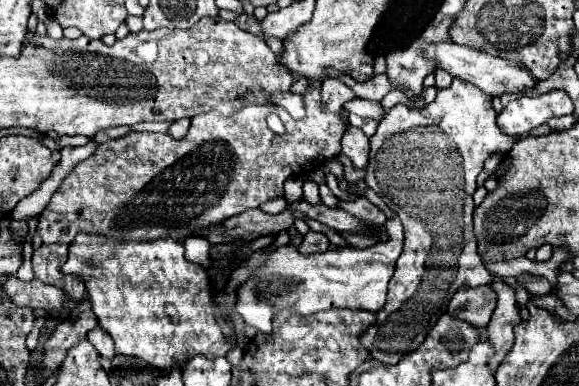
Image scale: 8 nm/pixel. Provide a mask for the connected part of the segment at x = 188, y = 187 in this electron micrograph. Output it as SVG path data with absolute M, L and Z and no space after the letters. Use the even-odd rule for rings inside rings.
M311 82L309 92L303 94L307 114L301 120L291 118L283 108L249 104L231 116L223 116L219 112L197 114L197 118L191 118L189 132L183 140L173 140L169 134L129 132L123 138L99 144L95 154L77 164L73 172L61 182L47 208L41 212L41 218L37 222L41 246L33 250L31 258L35 276L65 290L71 300L83 300L85 286L77 282L77 276L59 272L59 268L67 260L67 248L77 232L97 232L111 240L145 242L157 238L173 238L183 242L205 226L221 224L223 220L233 218L249 208L259 208L265 202L281 198L283 182L289 176L305 176L305 170L317 170L323 160L327 162L341 152L341 134L347 130L347 122L341 114L327 114L323 110L319 88L319 82ZM269 112L279 114L287 128L285 136L277 136L267 128L265 116Z

